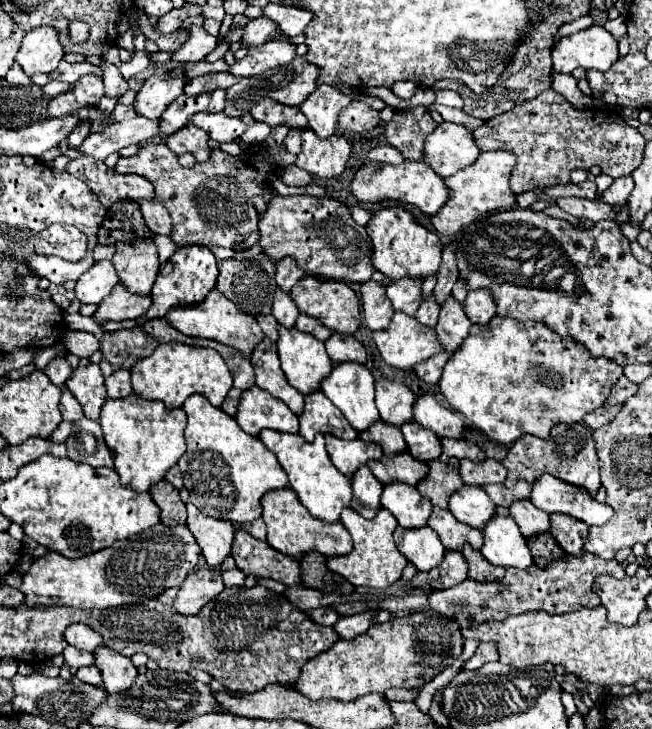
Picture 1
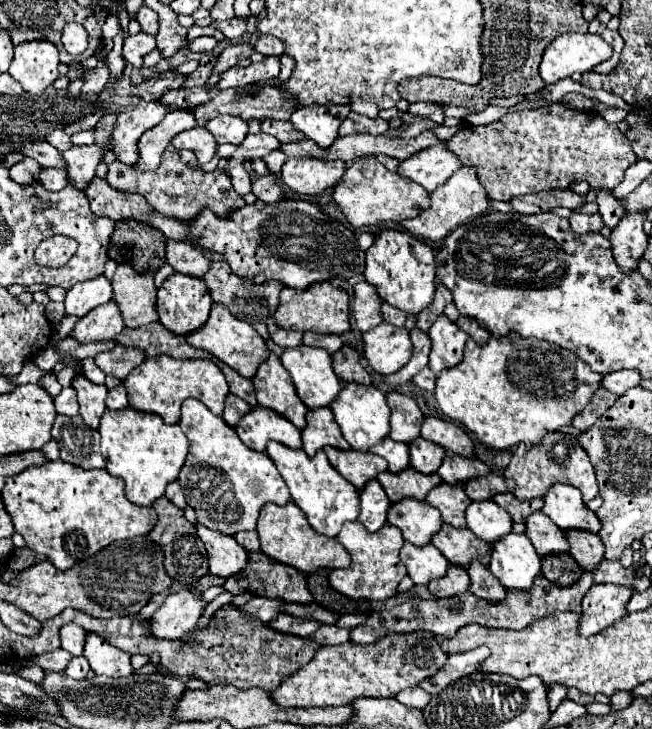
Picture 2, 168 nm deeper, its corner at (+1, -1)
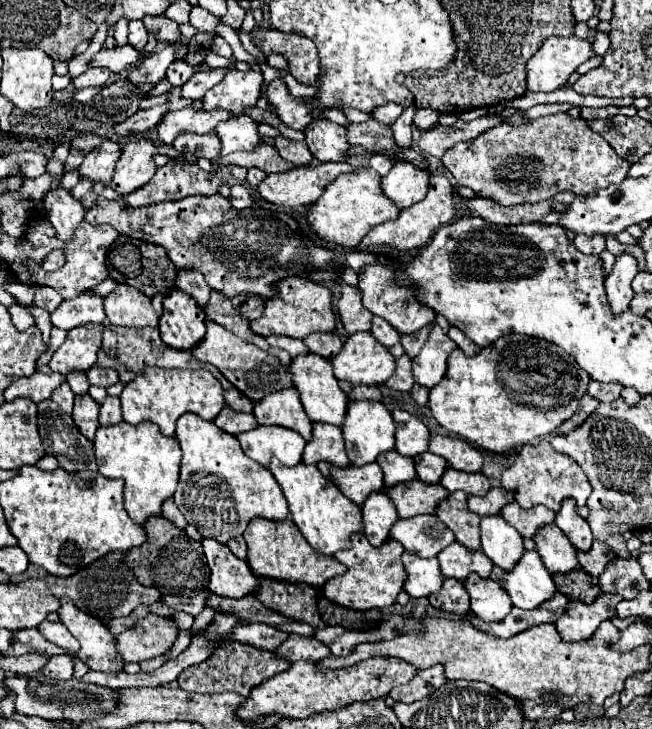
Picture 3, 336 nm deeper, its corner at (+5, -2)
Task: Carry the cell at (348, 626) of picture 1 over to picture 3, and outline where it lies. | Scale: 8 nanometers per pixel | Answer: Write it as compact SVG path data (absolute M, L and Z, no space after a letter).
M290 634L288 640L284 640L280 648L276 648L276 654L280 654L282 658L288 658L292 662L298 662L298 660L322 660L322 658L328 658L330 650L320 640L316 640L314 636Z

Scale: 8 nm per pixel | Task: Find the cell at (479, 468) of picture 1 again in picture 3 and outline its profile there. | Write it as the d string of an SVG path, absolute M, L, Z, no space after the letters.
M494 486L484 498L468 496L468 508L480 516L498 514L500 508L512 500L514 500L514 490L504 490L502 486Z

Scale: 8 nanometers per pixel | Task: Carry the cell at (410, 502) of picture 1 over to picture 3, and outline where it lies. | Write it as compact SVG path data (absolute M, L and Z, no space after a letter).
M434 514L400 518L396 526L392 526L390 538L398 540L404 546L404 550L422 558L436 556L440 550L454 542L452 530L448 530L448 526Z

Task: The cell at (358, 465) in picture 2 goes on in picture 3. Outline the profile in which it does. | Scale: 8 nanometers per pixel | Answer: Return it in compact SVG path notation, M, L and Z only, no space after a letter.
M318 462L318 470L332 478L334 484L338 484L338 488L354 502L354 504L362 504L370 492L378 492L384 486L384 474L380 470L380 466L376 462L366 464L366 466L346 466L346 468L338 468L332 466L330 462Z

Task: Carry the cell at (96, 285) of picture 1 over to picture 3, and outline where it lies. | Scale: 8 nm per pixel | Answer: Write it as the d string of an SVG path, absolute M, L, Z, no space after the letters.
M86 290L80 292L72 300L64 300L54 312L52 312L52 324L62 330L72 330L80 324L102 324L106 314L102 308L102 296Z

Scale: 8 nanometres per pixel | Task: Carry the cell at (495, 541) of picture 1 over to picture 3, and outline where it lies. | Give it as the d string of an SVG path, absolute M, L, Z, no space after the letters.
M524 550L520 562L512 570L504 570L502 582L512 604L524 610L536 608L556 592L552 576L536 550Z

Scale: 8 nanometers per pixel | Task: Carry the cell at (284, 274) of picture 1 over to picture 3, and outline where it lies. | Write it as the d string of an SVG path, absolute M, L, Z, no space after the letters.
M248 298L246 304L242 304L242 316L250 318L250 320L256 320L260 314L264 312L264 300L262 298Z

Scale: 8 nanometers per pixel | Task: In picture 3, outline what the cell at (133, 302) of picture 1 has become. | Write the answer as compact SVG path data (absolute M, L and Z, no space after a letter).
M76 326L76 330L70 330L64 344L52 354L50 368L68 374L70 370L88 370L94 366L102 332L104 326Z

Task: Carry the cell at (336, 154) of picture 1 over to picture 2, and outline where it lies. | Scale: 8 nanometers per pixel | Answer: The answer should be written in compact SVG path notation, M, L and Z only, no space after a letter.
M290 157L280 171L280 181L298 195L318 195L334 187L346 171L342 161Z

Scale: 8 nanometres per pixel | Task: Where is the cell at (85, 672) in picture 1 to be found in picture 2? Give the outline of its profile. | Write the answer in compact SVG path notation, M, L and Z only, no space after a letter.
M82 655L80 657L72 657L68 667L64 669L64 673L68 677L72 677L72 679L84 679L88 675L88 671L90 671L90 665L88 665L86 657L82 657Z

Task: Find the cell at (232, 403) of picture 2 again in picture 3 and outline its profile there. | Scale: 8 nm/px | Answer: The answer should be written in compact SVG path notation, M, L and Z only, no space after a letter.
M228 406L222 408L222 412L216 416L214 424L216 424L220 430L224 430L224 432L228 432L228 434L234 434L234 436L258 426L254 414L234 412L234 410L228 410Z

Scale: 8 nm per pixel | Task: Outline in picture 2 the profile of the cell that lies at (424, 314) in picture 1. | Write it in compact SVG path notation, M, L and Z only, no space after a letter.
M412 329L410 331L410 339L412 339L412 345L414 345L412 347L412 359L400 371L396 371L394 375L386 377L386 381L392 383L392 385L402 385L402 383L412 381L412 377L416 373L420 373L428 365L428 353L430 353L428 335L422 333L420 329Z

